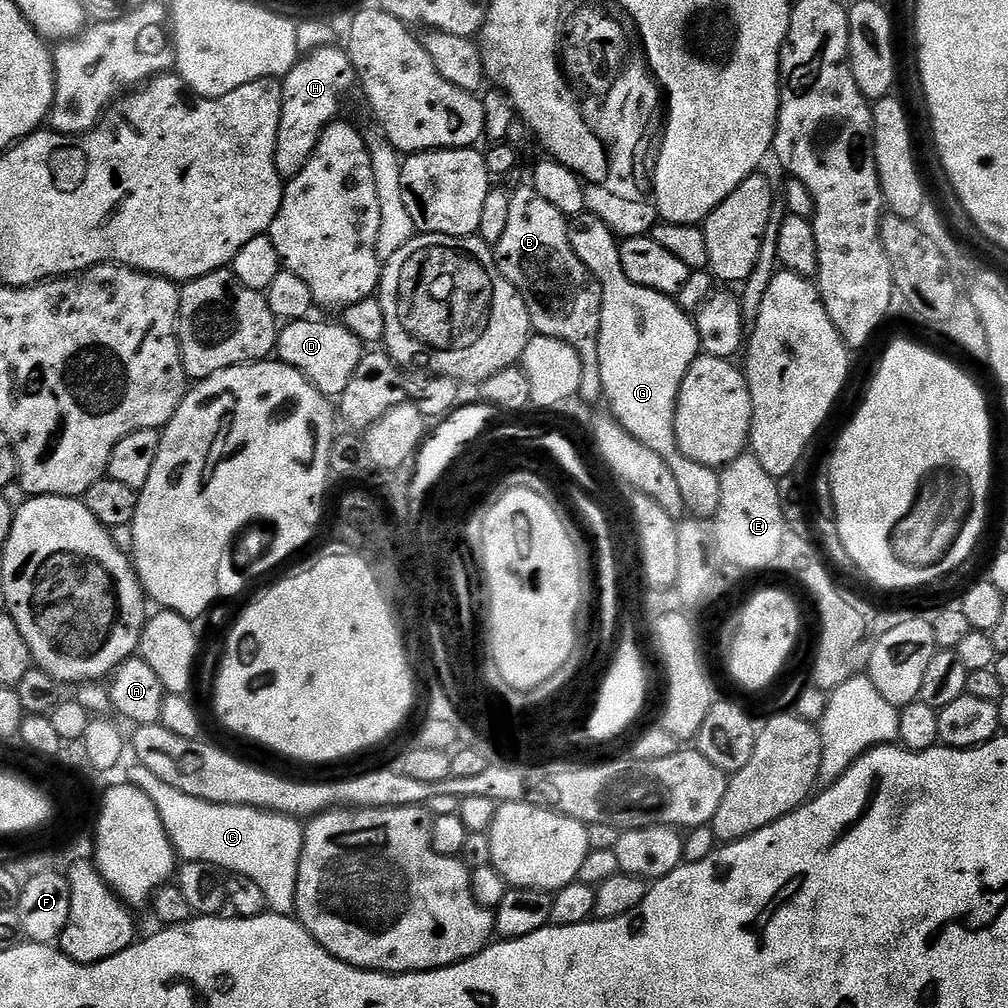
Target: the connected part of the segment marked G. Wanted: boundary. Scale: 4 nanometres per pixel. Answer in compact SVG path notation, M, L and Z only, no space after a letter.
M583 212L573 217L569 223L569 232L575 254L587 266L602 290L602 322L599 323L599 374L602 378L605 401L608 400L610 404L609 411L632 437L638 438L644 446L654 450L663 458L666 466L670 467L674 478L677 479L685 511L693 519L711 521L715 519L721 506L720 475L715 469L702 466L701 463L694 462L693 459L680 454L676 438L677 396L689 366L696 360L701 349L696 323L673 297L630 282L630 278L627 278L622 267L619 239L596 215Z

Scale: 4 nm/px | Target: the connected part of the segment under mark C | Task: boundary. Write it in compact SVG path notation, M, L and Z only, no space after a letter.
M137 763L126 776L127 783L142 789L154 802L158 814L162 818L162 826L172 843L177 857L187 862L197 860L203 864L213 864L214 867L228 874L254 878L258 886L266 894L266 902L271 911L280 916L291 916L296 910L296 891L298 890L298 866L304 845L305 825L292 816L284 816L281 812L267 812L264 808L251 808L241 804L215 804L202 798L190 798L190 794L182 794L182 790L174 790L162 778L157 778L146 766Z

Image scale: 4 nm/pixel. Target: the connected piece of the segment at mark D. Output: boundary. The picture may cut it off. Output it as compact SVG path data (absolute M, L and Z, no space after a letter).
M316 319L285 323L276 337L275 355L280 363L294 366L294 370L303 374L323 396L338 398L346 390L350 374L358 370L358 362L362 362L366 346L343 323L327 324Z

